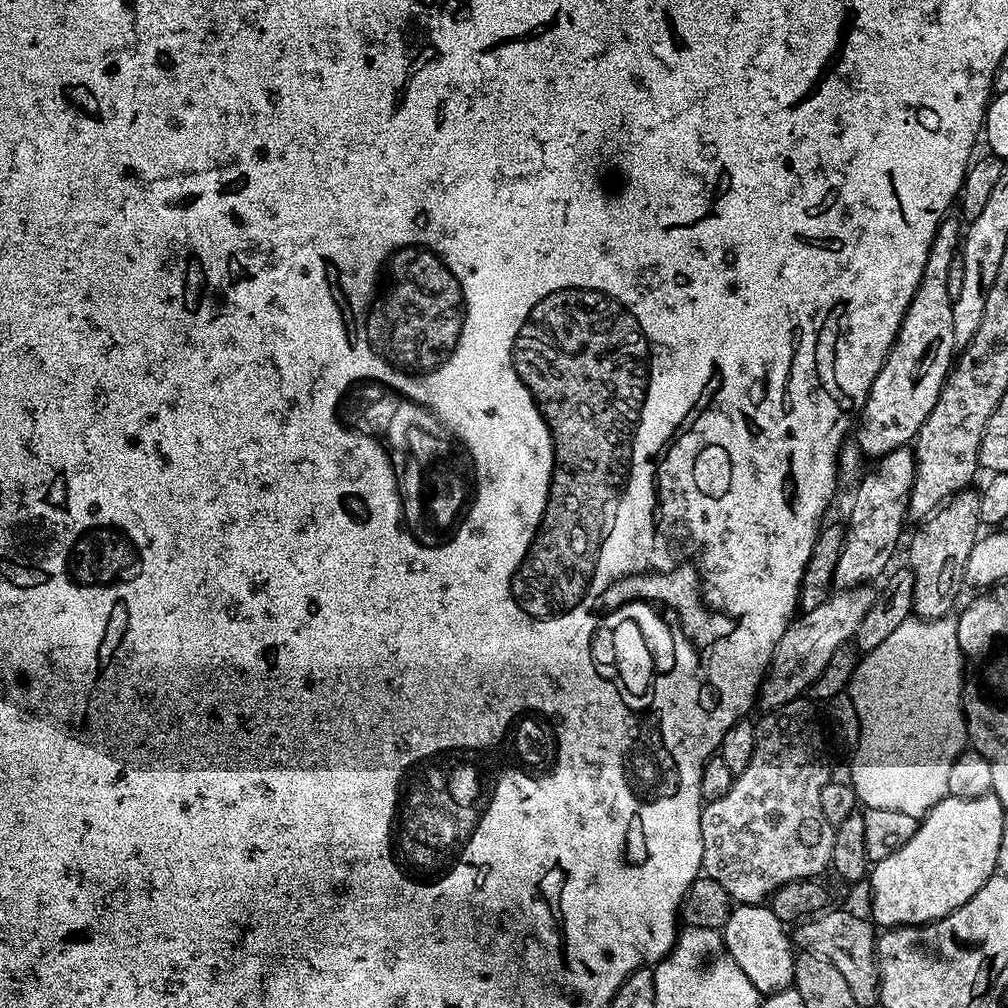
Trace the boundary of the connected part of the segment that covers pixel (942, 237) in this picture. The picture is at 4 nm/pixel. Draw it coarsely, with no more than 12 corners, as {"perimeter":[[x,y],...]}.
{"perimeter":[[945,218],[864,407],[854,444],[915,441],[954,363]]}

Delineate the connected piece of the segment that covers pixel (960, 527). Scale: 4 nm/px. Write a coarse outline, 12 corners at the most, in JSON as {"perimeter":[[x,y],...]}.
{"perimeter":[[980,493],[945,500],[908,544],[912,611],[938,620],[982,532]]}

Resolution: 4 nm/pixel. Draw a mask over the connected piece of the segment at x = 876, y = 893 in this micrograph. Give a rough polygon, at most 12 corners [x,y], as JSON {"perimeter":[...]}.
{"perimeter":[[945,796],[875,861],[873,925],[930,924],[996,872],[1006,810]]}

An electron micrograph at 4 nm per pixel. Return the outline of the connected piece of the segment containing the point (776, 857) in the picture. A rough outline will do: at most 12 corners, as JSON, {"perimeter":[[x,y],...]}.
{"perimeter":[[811,699],[756,724],[700,809],[703,875],[737,905],[831,865],[829,737]]}

